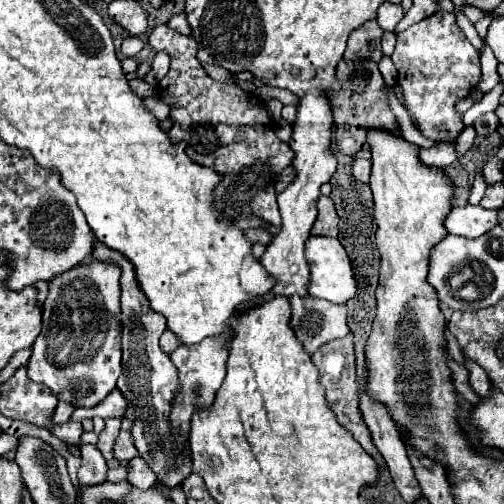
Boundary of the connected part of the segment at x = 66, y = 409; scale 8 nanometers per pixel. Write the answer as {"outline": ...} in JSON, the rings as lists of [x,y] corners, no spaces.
{"outline":[[[59,402],[59,404],[57,404],[57,410],[55,410],[55,422],[61,422],[61,424],[67,422],[67,420],[71,418],[73,410],[75,410],[73,404],[69,404],[69,402]]]}

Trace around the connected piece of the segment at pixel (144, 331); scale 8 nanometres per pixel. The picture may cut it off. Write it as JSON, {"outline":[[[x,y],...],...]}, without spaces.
{"outline":[[[95,242],[93,258],[107,260],[117,264],[123,270],[121,276],[121,322],[123,322],[123,372],[119,376],[117,388],[127,400],[127,412],[125,418],[133,422],[131,436],[135,442],[135,448],[139,450],[139,456],[149,464],[149,468],[155,472],[157,482],[165,488],[175,488],[185,482],[185,478],[191,474],[191,458],[185,456],[185,460],[175,466],[173,454],[183,452],[185,446],[177,446],[173,440],[173,426],[171,426],[171,408],[175,394],[179,390],[177,380],[177,368],[171,364],[169,356],[159,348],[159,336],[165,332],[165,316],[151,310],[145,294],[137,286],[135,270],[129,260],[125,260],[119,252],[113,252],[101,242]]]}

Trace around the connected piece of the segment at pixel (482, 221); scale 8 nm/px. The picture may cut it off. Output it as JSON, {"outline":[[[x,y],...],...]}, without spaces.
{"outline":[[[471,204],[463,208],[453,208],[447,214],[443,226],[449,234],[479,238],[493,226],[497,226],[497,210],[485,210],[481,206],[471,206]]]}

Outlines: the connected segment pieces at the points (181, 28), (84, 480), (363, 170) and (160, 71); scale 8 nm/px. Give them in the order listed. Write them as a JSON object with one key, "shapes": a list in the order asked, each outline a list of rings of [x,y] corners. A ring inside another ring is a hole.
{"shapes":[[[[185,14],[173,16],[167,26],[173,28],[173,30],[177,30],[177,32],[181,32],[181,34],[191,34],[191,26],[187,24],[187,16],[185,16]]],[[[95,446],[81,448],[81,466],[77,470],[79,484],[101,484],[105,482],[107,462]]],[[[357,158],[353,162],[353,176],[359,180],[359,182],[369,182],[369,176],[371,176],[371,160],[365,160],[365,158]]],[[[159,52],[151,64],[151,72],[145,76],[145,80],[153,86],[157,86],[157,82],[169,72],[169,58],[165,52]]]]}

